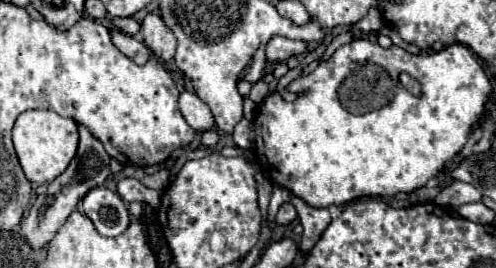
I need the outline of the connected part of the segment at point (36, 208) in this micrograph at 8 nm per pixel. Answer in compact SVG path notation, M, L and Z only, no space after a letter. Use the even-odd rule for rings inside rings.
M78 124L78 132L80 132L80 144L78 144L78 152L72 158L70 166L48 184L46 194L38 194L38 198L34 200L28 216L22 220L22 230L20 234L34 246L34 248L48 248L52 236L58 232L58 228L66 222L66 218L70 216L72 210L76 210L76 204L96 186L102 186L108 176L110 176L110 156L106 154L104 146L100 144L100 140L96 140L92 136L92 132L88 132L86 126Z

